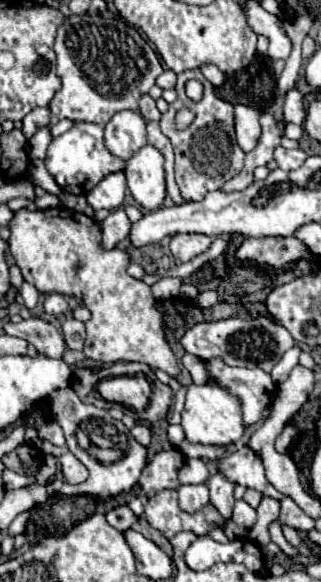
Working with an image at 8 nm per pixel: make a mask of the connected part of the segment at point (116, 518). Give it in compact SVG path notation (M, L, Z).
M126 505L114 507L114 509L110 509L106 513L106 519L108 519L108 523L112 527L116 527L118 531L125 532L131 527L131 510Z

